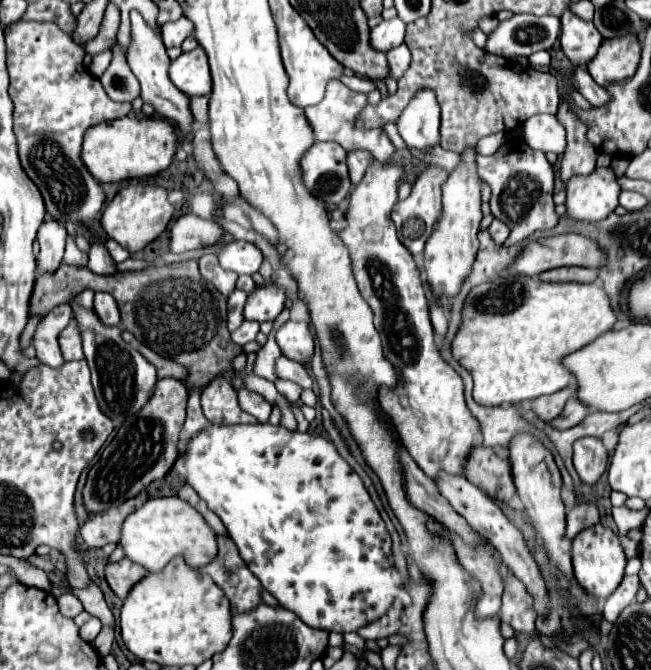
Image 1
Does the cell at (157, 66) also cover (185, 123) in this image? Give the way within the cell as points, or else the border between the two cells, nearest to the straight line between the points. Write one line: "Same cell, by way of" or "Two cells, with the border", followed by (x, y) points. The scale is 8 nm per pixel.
Same cell, by way of (178, 100), (183, 114)

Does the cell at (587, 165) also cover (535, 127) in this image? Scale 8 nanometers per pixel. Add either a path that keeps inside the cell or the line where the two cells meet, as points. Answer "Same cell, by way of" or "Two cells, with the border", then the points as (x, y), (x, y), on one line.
Two cells, with the border (556, 115), (556, 118), (562, 123), (562, 126), (564, 126), (567, 132), (567, 146), (562, 155)

